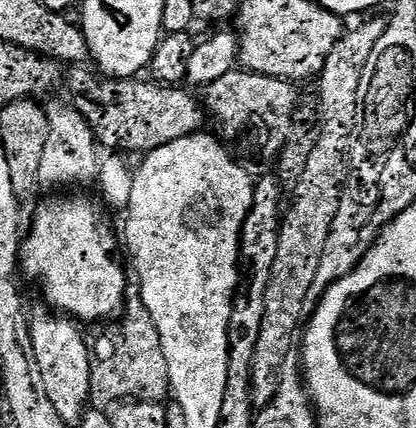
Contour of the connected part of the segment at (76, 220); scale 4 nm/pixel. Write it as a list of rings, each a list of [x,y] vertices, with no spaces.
[[[50,197],[34,213],[34,222],[29,222],[28,232],[25,234],[20,250],[20,273],[23,278],[31,277],[34,281],[42,284],[42,293],[46,296],[45,304],[69,315],[71,318],[82,321],[102,321],[105,317],[117,318],[123,312],[123,306],[126,304],[126,290],[128,279],[126,279],[126,269],[122,266],[122,257],[118,254],[118,245],[120,249],[120,237],[114,234],[114,229],[110,226],[110,221],[106,218],[107,210],[97,201],[94,202],[90,197]]]

